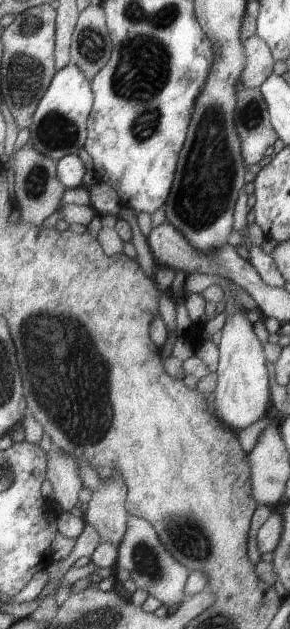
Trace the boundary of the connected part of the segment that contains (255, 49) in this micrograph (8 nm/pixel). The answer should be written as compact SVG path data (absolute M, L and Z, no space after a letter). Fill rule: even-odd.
M258 34L246 40L245 49L247 50L247 67L244 69L241 82L244 87L260 88L274 72L273 50Z

